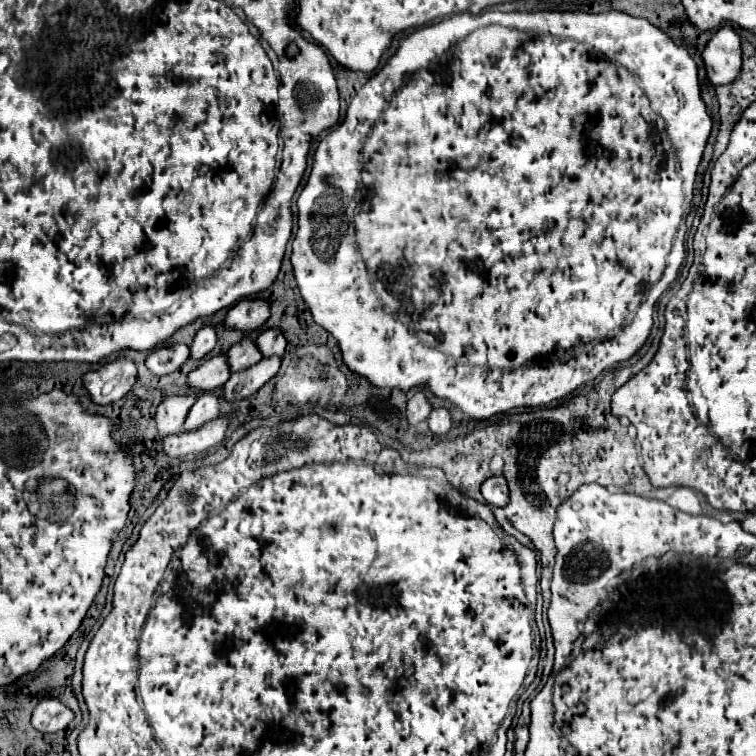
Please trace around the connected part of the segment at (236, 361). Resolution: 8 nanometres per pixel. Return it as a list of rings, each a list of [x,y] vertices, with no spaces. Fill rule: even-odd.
[[[243,340],[239,344],[235,344],[229,352],[227,352],[227,364],[231,368],[231,372],[239,372],[245,368],[255,366],[261,360],[259,350],[255,350],[255,344],[251,340]]]

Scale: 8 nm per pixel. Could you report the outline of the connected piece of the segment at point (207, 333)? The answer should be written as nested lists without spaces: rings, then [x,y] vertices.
[[[203,326],[191,344],[191,360],[201,360],[203,356],[207,356],[215,348],[215,344],[217,344],[215,328]]]

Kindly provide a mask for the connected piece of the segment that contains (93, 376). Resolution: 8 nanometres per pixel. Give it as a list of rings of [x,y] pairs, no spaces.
[[[117,358],[107,366],[87,372],[81,382],[93,404],[111,404],[121,400],[135,384],[137,368],[129,358]]]

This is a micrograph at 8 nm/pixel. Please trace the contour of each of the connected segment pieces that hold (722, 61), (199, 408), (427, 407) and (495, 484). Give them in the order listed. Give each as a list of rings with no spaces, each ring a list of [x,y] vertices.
[[[723,26],[705,46],[703,62],[713,86],[731,84],[741,70],[741,40],[733,26]]]
[[[205,392],[197,398],[197,402],[191,406],[185,422],[185,430],[199,430],[209,420],[215,420],[219,416],[219,398]]]
[[[417,392],[415,396],[411,396],[409,404],[407,404],[407,420],[409,424],[419,424],[423,420],[429,418],[429,412],[431,412],[431,404],[427,400],[427,396],[423,392]]]
[[[493,476],[487,482],[483,482],[481,492],[483,492],[483,498],[493,506],[505,508],[509,504],[509,488],[503,476]]]

